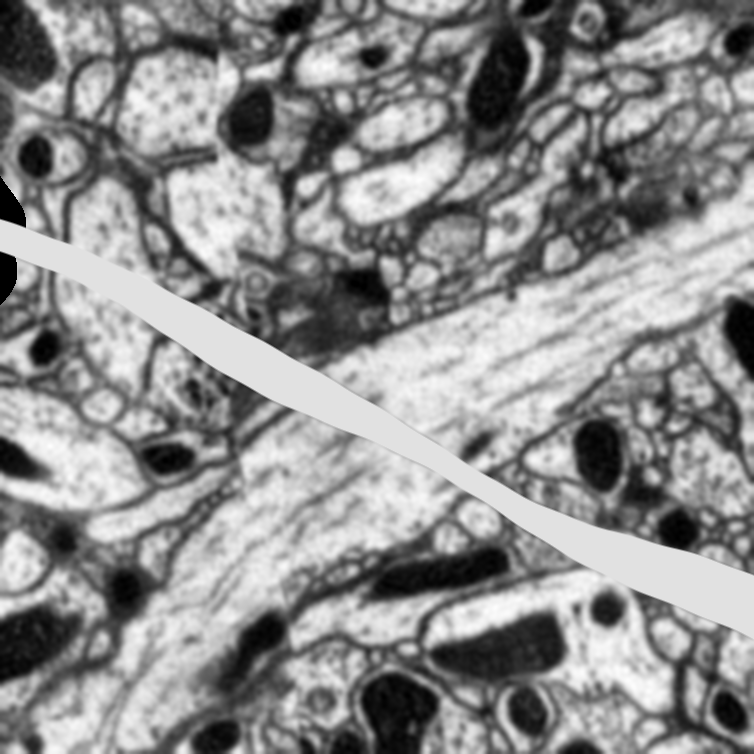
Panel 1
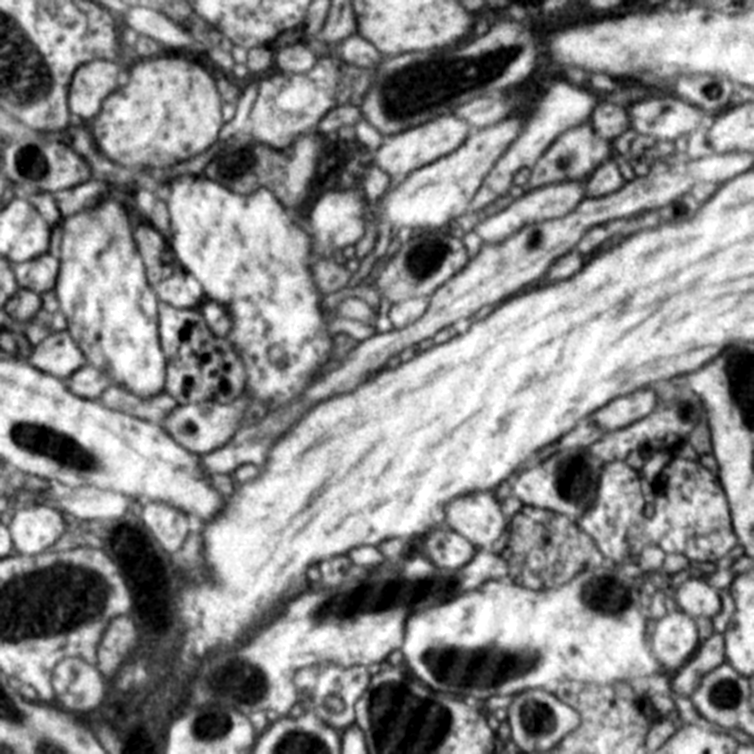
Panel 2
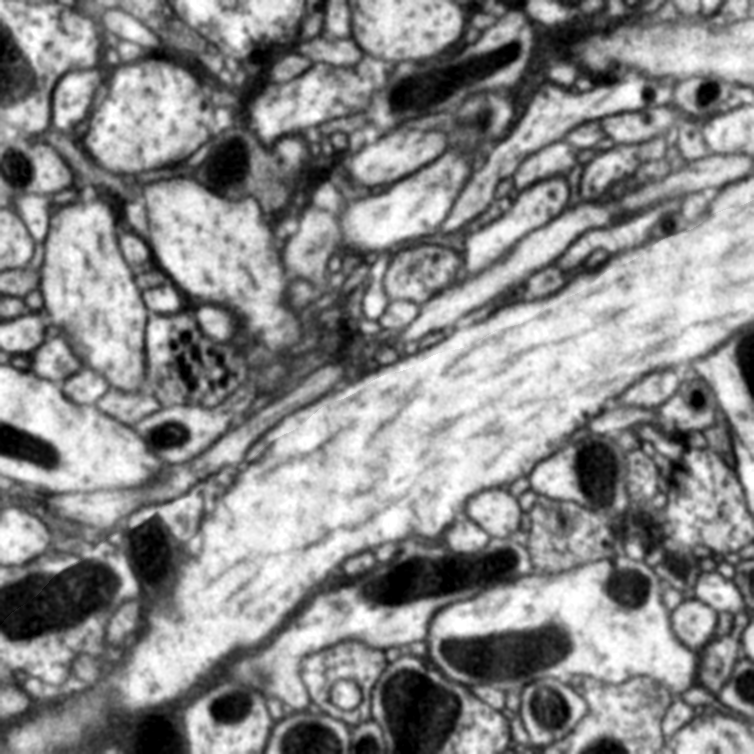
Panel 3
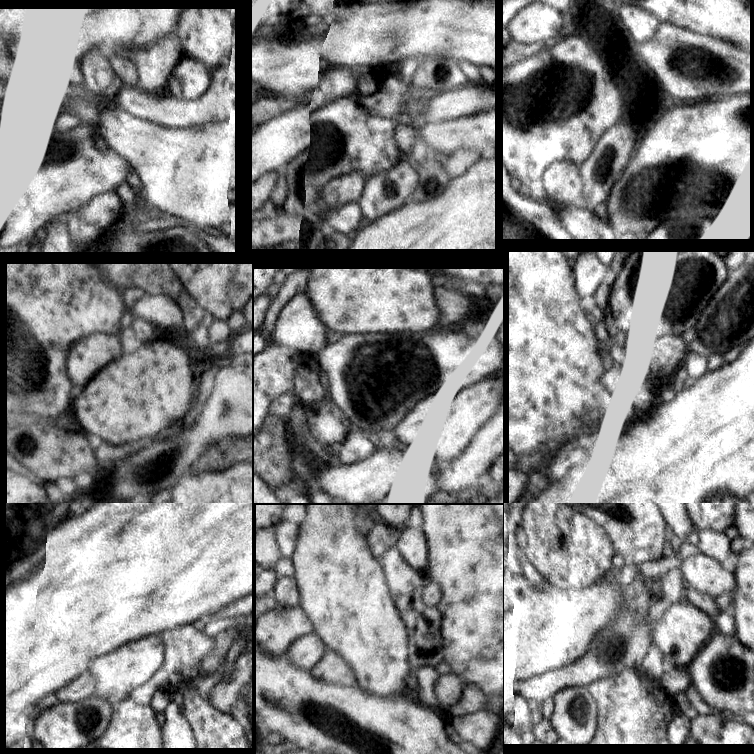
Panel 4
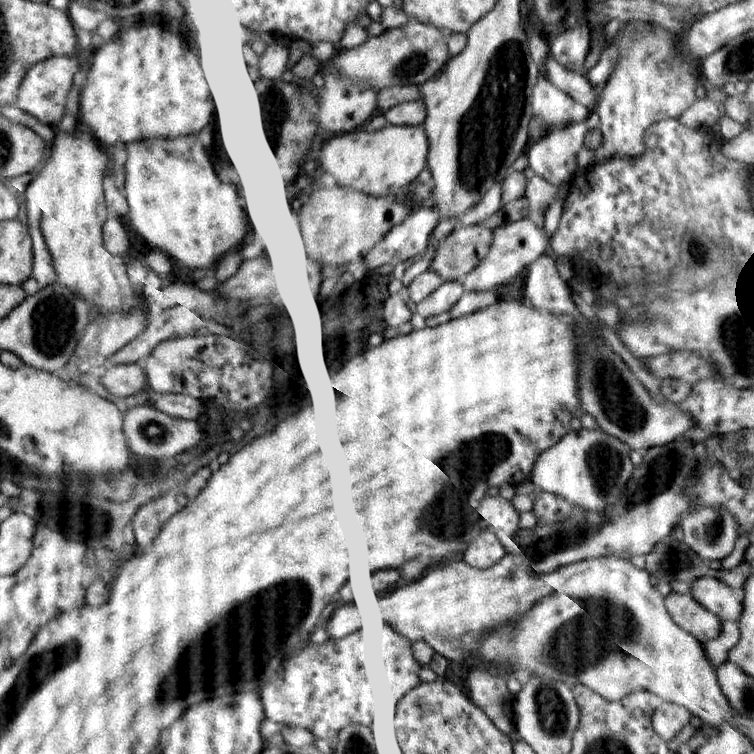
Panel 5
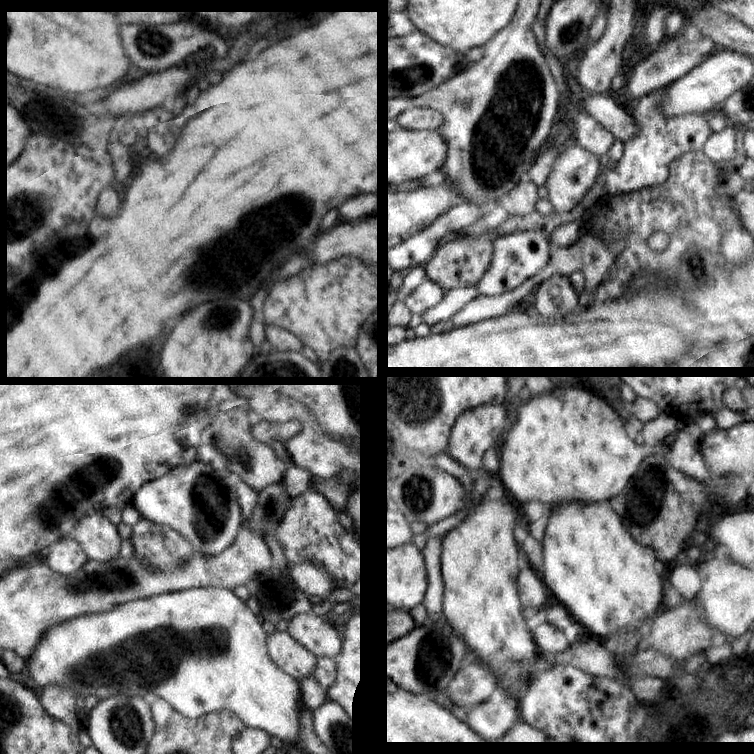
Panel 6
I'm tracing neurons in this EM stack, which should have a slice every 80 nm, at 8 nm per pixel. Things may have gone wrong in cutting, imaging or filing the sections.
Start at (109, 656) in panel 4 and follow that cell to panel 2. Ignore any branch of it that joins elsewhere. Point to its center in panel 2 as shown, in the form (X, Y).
(636, 406)

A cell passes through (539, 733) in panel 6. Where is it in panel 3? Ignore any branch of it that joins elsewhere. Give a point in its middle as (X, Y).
(130, 409)

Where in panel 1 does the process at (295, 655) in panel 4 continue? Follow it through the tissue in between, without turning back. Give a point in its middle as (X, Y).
(104, 405)

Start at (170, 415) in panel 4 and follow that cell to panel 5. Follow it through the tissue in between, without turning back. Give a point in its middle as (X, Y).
(148, 85)

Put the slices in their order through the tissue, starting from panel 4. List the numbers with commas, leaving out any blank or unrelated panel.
4, 2, 3, 1, 6, 5

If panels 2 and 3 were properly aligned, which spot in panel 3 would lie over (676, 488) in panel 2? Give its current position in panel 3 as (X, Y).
(690, 480)

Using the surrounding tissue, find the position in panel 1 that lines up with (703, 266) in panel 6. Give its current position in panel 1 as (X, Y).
(703, 214)

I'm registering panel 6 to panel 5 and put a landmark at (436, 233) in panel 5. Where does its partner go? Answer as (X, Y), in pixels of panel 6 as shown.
(445, 241)

